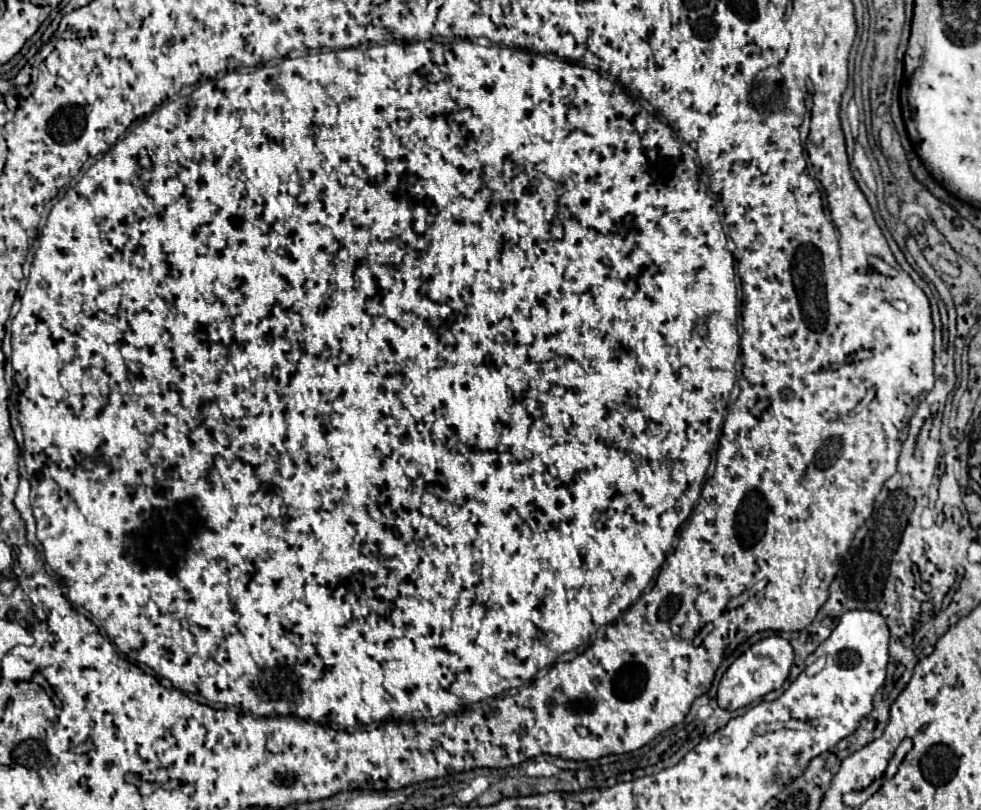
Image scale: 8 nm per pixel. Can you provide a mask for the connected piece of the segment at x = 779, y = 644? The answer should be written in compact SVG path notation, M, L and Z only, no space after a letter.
M774 634L774 636L758 640L744 654L740 654L722 676L720 686L718 686L718 696L716 696L718 706L724 710L738 710L762 698L764 694L780 688L790 674L792 662L794 662L794 650L790 642L784 640L782 636Z

